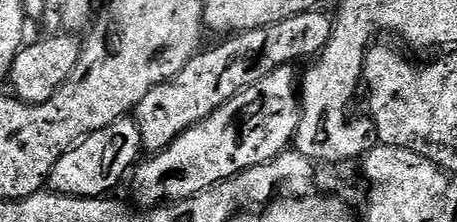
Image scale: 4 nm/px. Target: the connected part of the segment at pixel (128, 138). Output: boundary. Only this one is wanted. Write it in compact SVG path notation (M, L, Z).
M131 117L119 119L113 125L109 125L105 129L99 129L97 133L85 137L71 151L65 152L61 161L57 161L57 165L51 171L50 190L57 195L72 195L78 199L97 199L106 196L122 181L123 174L127 170L128 174L140 162L142 151L143 142L141 141L139 124Z

